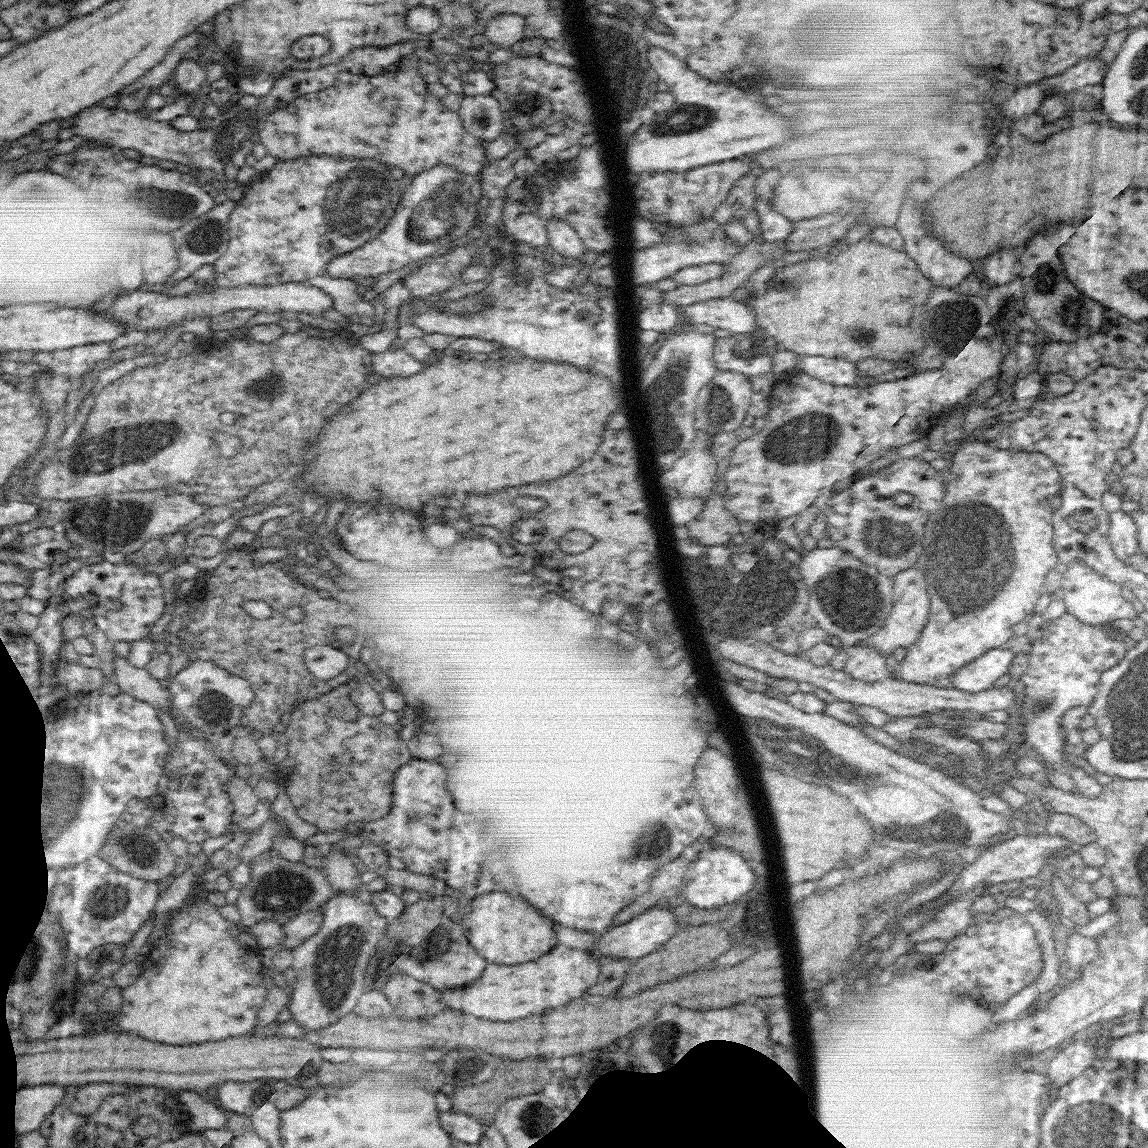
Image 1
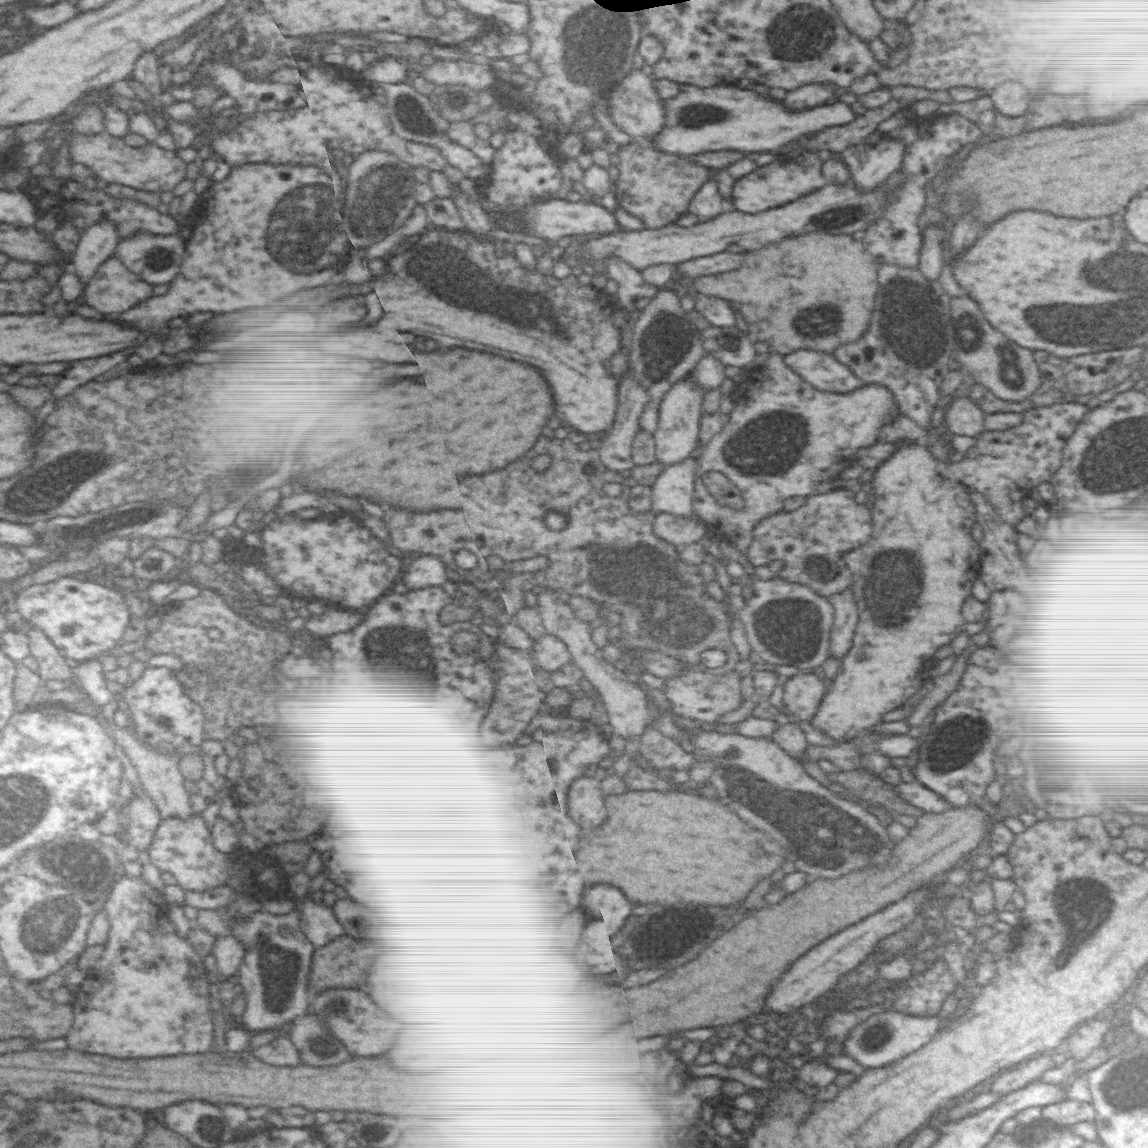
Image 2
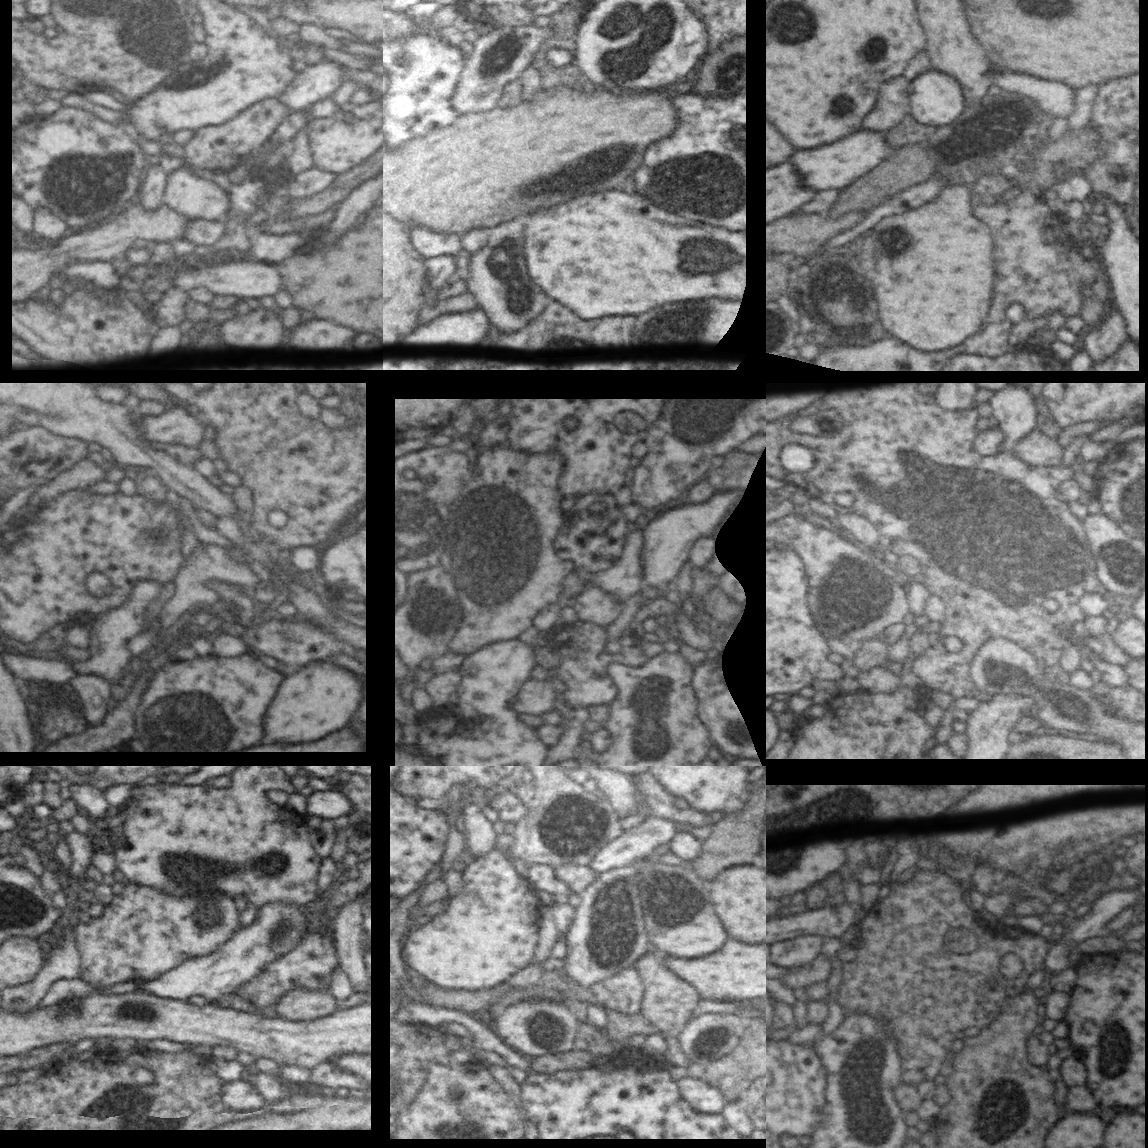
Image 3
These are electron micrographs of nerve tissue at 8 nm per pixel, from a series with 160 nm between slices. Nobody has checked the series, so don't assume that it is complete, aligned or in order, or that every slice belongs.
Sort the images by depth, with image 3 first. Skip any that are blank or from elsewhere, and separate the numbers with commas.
3, 1, 2

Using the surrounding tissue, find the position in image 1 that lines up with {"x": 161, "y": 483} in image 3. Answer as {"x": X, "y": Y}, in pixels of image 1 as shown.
{"x": 1054, "y": 893}

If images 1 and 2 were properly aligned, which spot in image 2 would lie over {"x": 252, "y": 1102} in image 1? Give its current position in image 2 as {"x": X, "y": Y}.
{"x": 188, "y": 1124}

